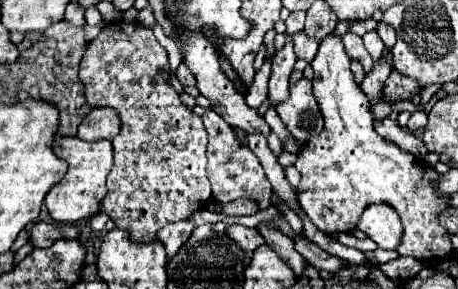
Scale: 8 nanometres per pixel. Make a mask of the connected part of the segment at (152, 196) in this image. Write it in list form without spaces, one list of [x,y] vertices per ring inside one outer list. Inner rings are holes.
[[[133,21],[133,23],[117,23],[117,25],[107,25],[87,47],[83,59],[81,59],[81,69],[79,69],[79,77],[85,85],[85,97],[89,99],[89,103],[93,107],[113,107],[121,121],[123,121],[123,127],[121,127],[121,135],[117,135],[113,139],[113,155],[115,155],[115,163],[113,163],[113,169],[109,173],[109,179],[107,179],[107,197],[103,199],[103,213],[107,213],[111,217],[111,221],[115,221],[117,227],[125,227],[131,231],[131,239],[139,241],[139,243],[145,243],[145,241],[151,241],[155,239],[157,231],[169,223],[177,223],[177,221],[183,221],[187,217],[191,217],[195,211],[203,209],[205,201],[211,197],[211,183],[207,179],[207,157],[205,157],[205,151],[207,151],[207,135],[205,135],[205,127],[203,127],[203,121],[199,115],[195,115],[189,107],[183,105],[183,101],[179,99],[179,93],[171,87],[169,83],[169,61],[167,61],[167,51],[159,45],[159,41],[155,39],[153,31],[143,27],[141,23]]]

